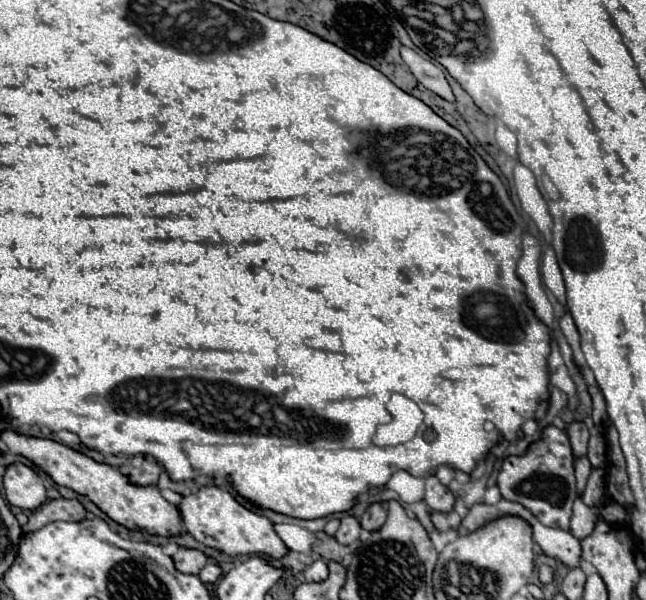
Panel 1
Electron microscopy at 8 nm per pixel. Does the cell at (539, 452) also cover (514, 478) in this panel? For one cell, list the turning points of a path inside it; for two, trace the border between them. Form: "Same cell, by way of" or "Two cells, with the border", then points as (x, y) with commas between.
Same cell, by way of (528, 467)

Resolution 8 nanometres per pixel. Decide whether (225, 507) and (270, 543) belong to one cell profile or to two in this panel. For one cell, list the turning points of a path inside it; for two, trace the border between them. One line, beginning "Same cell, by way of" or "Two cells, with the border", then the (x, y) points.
Same cell, by way of (254, 537)

